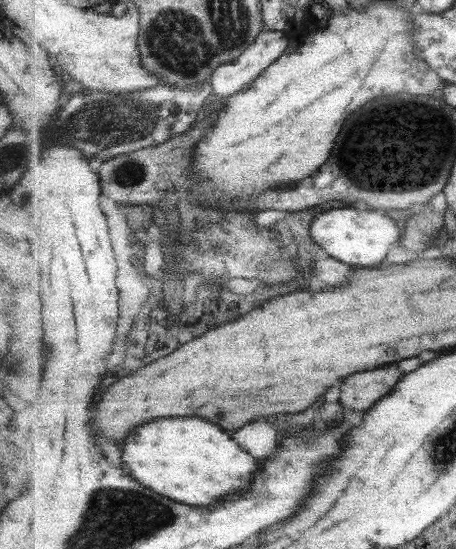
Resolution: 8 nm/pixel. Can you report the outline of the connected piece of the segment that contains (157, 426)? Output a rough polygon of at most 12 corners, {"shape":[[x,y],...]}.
{"shape":[[203,418],[139,426],[123,460],[145,486],[205,507],[261,460]]}

